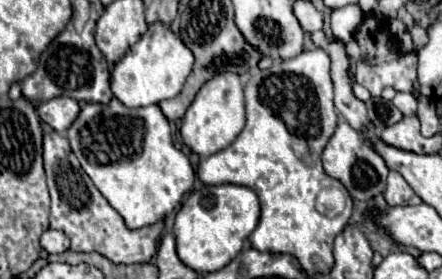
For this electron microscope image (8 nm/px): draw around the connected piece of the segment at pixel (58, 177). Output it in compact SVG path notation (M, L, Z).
M53 131L43 137L43 159L47 187L51 193L51 229L59 229L71 239L71 251L97 251L113 263L145 263L153 259L157 253L157 239L163 231L163 223L129 231L121 215L107 203L107 199L97 191L87 173L81 169L77 157L69 147L69 141L59 133Z

